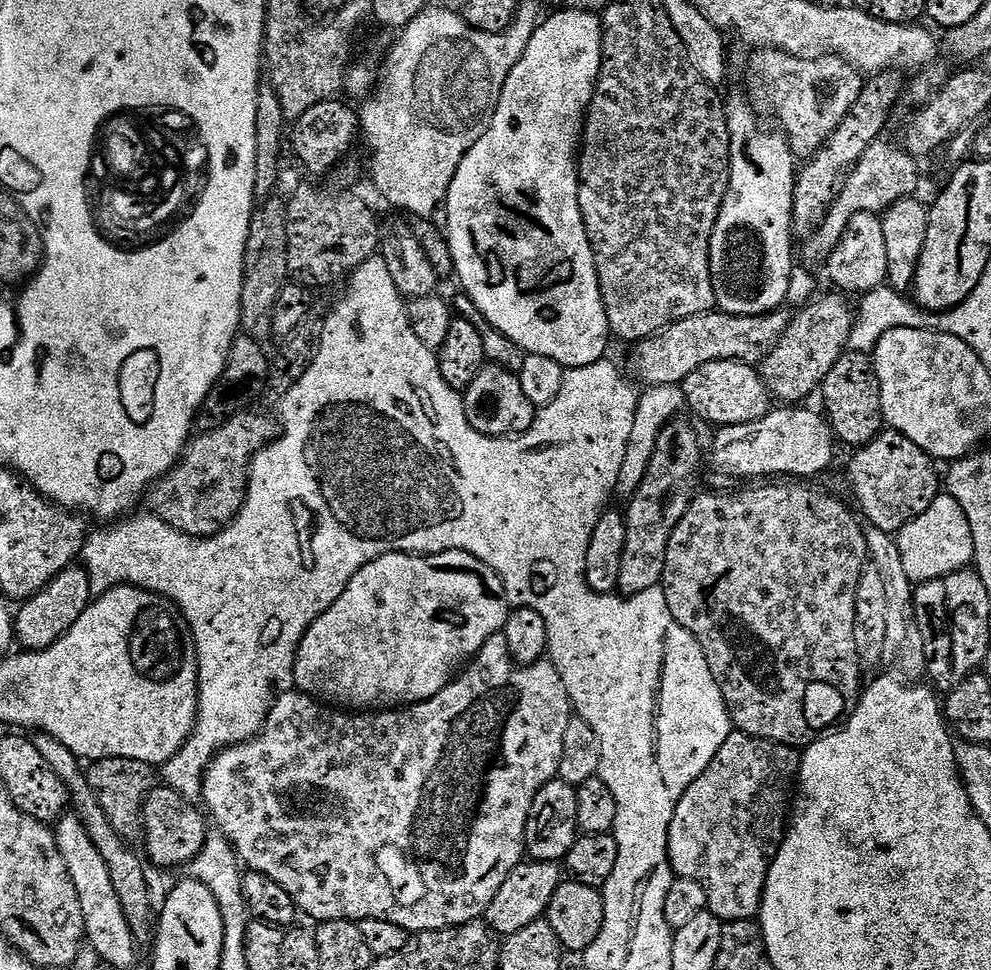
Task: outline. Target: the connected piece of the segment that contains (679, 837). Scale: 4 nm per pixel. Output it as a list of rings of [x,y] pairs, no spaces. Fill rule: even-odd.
[[[743,734],[729,735],[704,773],[680,795],[672,812],[672,821],[668,824],[668,868],[679,879],[696,880],[703,885],[707,911],[713,912],[721,922],[752,920],[759,913],[764,885],[760,882],[744,883],[755,878],[760,863],[762,868],[777,847],[786,816],[786,801],[790,796],[788,783],[794,780],[792,752],[793,749],[786,744],[774,744],[770,740],[758,740]]]

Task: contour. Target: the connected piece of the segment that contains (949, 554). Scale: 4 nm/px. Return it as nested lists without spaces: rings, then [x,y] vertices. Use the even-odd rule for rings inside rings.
[[[947,494],[935,496],[920,515],[900,529],[895,541],[900,555],[899,571],[915,582],[937,580],[950,572],[967,569],[973,563],[974,540],[966,514],[956,499]]]

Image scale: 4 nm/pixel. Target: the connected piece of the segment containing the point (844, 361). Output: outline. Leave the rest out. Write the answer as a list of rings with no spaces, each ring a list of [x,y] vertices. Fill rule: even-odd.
[[[842,354],[828,367],[828,373],[820,382],[818,397],[824,403],[822,416],[826,421],[833,437],[844,444],[859,446],[867,444],[877,435],[878,404],[874,399],[874,380],[870,375],[870,368],[856,356]]]

